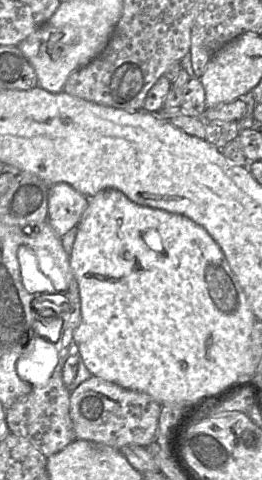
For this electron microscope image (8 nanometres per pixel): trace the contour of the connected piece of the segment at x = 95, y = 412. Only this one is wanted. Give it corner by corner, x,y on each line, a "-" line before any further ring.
91,376
70,393
70,417
76,440
120,450
126,445
147,447
156,441
161,405
151,396

